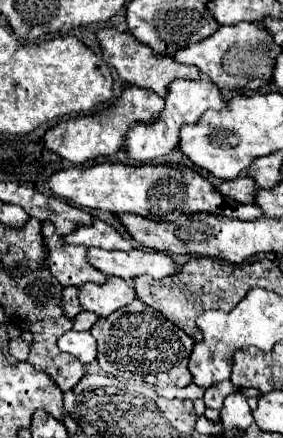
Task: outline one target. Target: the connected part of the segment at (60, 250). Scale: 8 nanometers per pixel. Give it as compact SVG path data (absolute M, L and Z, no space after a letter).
M42 222L42 236L50 250L46 264L50 266L52 276L58 278L62 286L80 286L86 282L104 284L106 274L92 268L92 264L88 264L86 260L88 248L64 244L64 236L60 236L54 224L48 222Z

